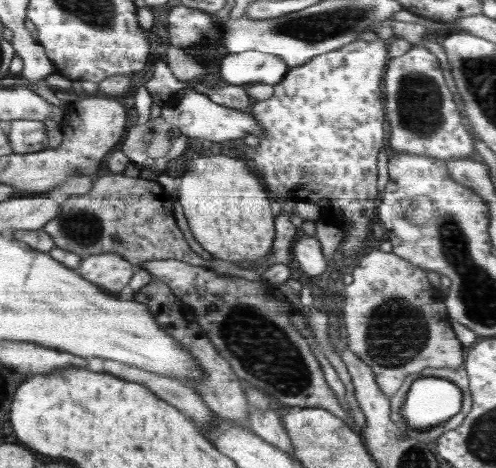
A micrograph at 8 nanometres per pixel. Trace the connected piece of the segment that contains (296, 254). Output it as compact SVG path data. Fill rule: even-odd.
M301 232L296 242L292 244L292 256L295 266L310 278L320 276L327 271L328 262L315 235L308 236Z

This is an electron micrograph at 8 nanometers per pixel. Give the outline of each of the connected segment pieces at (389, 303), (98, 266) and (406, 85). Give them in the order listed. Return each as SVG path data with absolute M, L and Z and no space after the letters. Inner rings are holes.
M370 249L362 254L362 258L358 260L358 266L352 270L352 284L346 285L342 291L342 295L345 297L344 300L344 328L346 328L346 334L348 334L348 349L352 353L356 354L358 358L362 359L364 363L368 364L370 369L374 371L376 375L376 383L380 385L380 391L384 393L388 398L390 398L399 388L402 386L406 376L412 373L420 372L428 366L432 368L456 368L463 366L465 359L465 348L463 344L456 338L454 330L452 330L452 319L449 317L449 314L446 310L444 304L444 296L441 293L440 288L434 289L431 282L428 280L427 274L424 270L414 266L408 260L400 258L397 254L391 252L384 252L382 250Z
M106 252L82 259L77 272L88 281L119 294L133 279L136 268L118 253Z
M412 46L402 55L389 59L383 75L385 118L390 124L390 146L396 154L432 156L437 160L464 160L474 152L473 140L462 122L461 111L456 107L452 92L446 85L444 72L436 55L424 46Z

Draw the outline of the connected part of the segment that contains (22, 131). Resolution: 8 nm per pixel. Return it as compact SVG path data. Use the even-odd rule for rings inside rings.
M10 121L10 142L16 154L31 154L49 148L47 131L42 121Z

